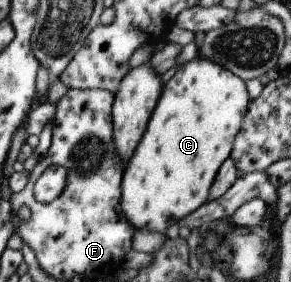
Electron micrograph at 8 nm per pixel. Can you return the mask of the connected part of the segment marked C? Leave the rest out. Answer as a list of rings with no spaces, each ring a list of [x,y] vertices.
[[[194,57],[166,83],[151,111],[136,149],[123,167],[119,204],[134,230],[164,231],[207,201],[207,193],[240,129],[248,93],[244,82],[226,68]]]

